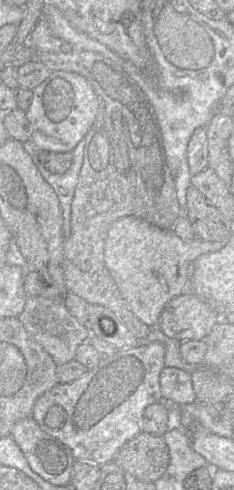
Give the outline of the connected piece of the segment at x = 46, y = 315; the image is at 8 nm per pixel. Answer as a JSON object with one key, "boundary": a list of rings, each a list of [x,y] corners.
{"boundary":[[[27,296],[26,304],[18,319],[57,365],[74,360],[77,347],[83,342],[88,342],[91,336],[90,331],[69,312],[64,302],[43,296]]]}

